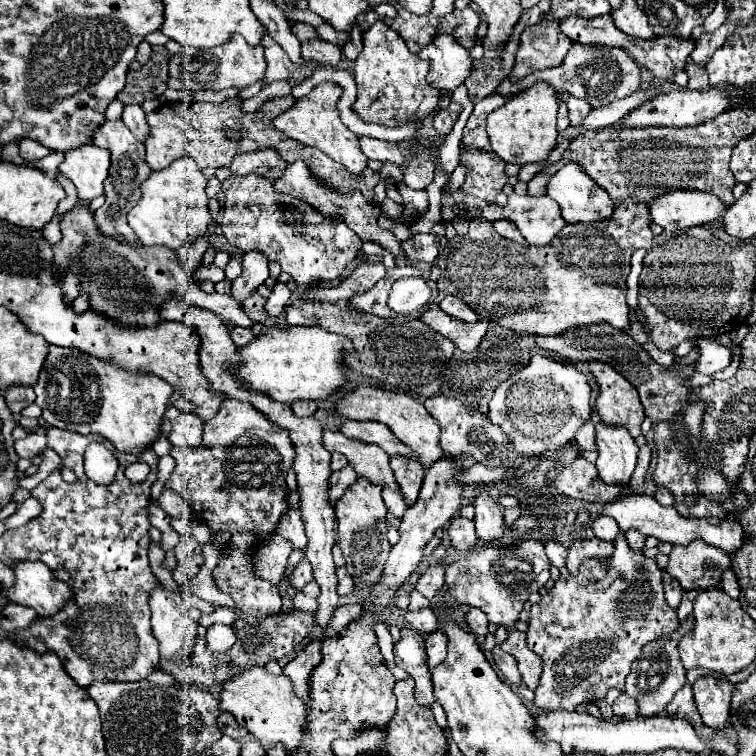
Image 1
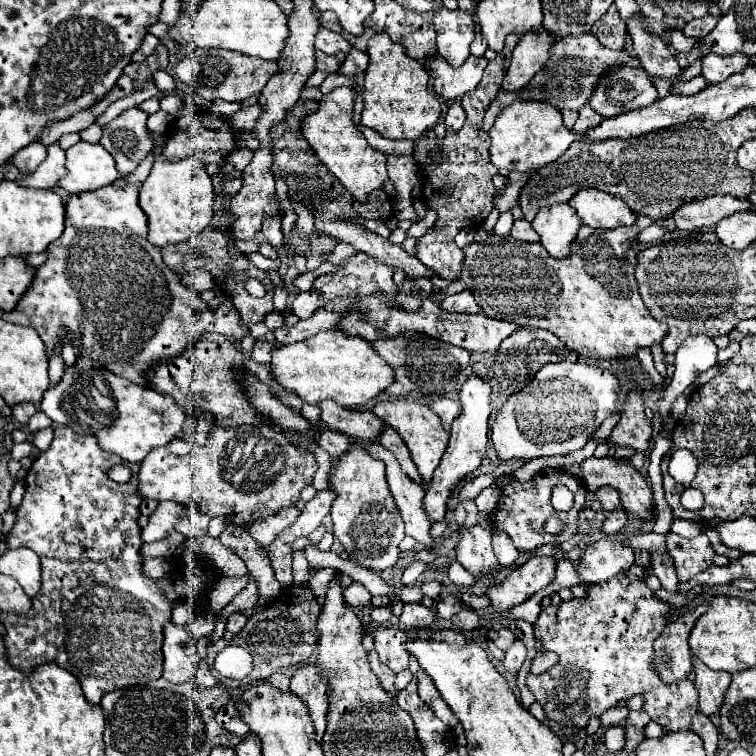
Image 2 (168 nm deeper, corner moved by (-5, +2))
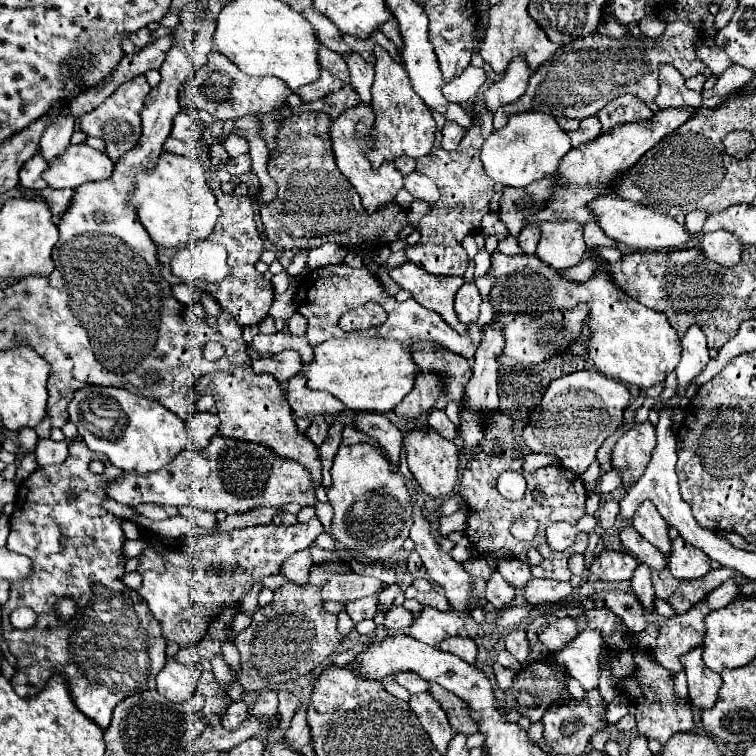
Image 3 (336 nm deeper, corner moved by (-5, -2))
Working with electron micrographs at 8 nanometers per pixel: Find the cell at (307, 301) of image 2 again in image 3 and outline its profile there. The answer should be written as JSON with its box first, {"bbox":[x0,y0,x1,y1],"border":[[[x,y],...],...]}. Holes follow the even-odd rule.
{"bbox":[287,312,307,336],"border":[[[295,312],[295,314],[291,316],[291,320],[289,320],[287,330],[289,330],[291,334],[301,336],[301,334],[305,334],[305,328],[307,328],[307,320],[305,320],[305,316],[301,316],[299,312]]]}

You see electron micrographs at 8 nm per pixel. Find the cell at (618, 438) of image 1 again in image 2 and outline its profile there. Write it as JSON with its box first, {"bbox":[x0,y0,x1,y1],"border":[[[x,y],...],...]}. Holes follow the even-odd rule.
{"bbox":[581,458,653,520],"border":[[[589,458],[581,466],[581,478],[593,492],[603,486],[613,486],[621,492],[621,504],[639,520],[653,518],[653,498],[647,480],[623,458]]]}

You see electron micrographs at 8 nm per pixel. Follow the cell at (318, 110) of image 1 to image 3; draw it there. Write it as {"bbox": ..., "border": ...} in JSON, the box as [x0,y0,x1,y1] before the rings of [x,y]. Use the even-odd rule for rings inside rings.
{"bbox":[329,102,403,212],"border":[[[359,102],[359,104],[353,106],[353,108],[343,110],[343,112],[331,122],[329,136],[331,136],[331,142],[333,142],[333,154],[335,154],[337,168],[339,168],[341,174],[355,186],[357,194],[361,196],[363,208],[365,208],[367,212],[373,212],[373,210],[377,210],[379,206],[393,202],[397,190],[403,188],[403,176],[401,176],[401,172],[395,168],[395,164],[389,162],[389,160],[383,162],[379,168],[373,168],[373,166],[371,166],[371,162],[369,162],[367,156],[365,156],[367,146],[365,146],[361,140],[357,140],[357,136],[355,136],[355,132],[357,132],[355,126],[357,126],[357,122],[361,122],[361,120],[363,120],[365,124],[373,124],[373,110],[371,110],[369,104],[363,104],[363,102]]]}

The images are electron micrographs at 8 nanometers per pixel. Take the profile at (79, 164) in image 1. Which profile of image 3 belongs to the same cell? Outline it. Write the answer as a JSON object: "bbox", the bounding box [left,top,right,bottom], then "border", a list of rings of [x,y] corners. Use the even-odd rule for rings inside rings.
{"bbox":[45,144,115,190],"border":[[[71,144],[59,160],[49,164],[45,172],[45,182],[51,188],[75,190],[85,182],[107,180],[113,168],[115,164],[105,152],[93,150],[87,144]]]}

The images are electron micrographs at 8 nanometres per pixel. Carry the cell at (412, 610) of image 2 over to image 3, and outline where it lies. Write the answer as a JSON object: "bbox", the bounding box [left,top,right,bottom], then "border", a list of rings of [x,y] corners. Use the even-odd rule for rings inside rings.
{"bbox":[383,606,415,632],"border":[[[403,606],[391,608],[389,614],[387,614],[387,618],[385,618],[385,624],[383,626],[389,632],[399,632],[403,628],[409,628],[409,624],[413,624],[413,618],[415,616],[407,608],[403,608]]]}

